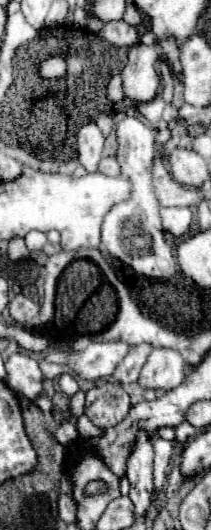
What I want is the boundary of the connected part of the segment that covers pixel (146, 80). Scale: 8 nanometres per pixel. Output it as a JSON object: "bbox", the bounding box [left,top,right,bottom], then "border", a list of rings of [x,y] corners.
{"bbox":[122,45,162,103],"border":[[[134,45],[128,53],[128,63],[122,69],[124,93],[136,103],[146,103],[158,95],[156,63],[162,61],[160,45]]]}

